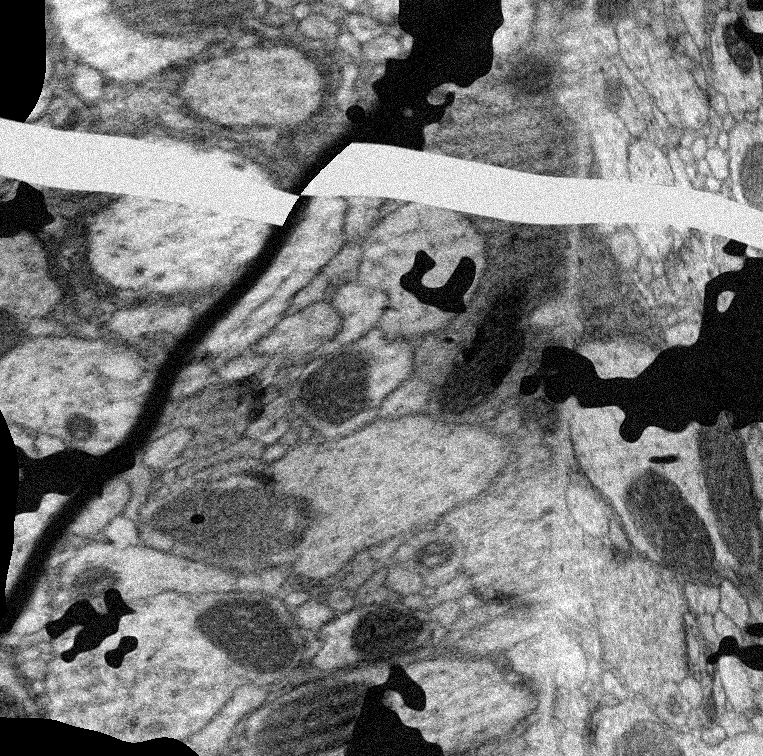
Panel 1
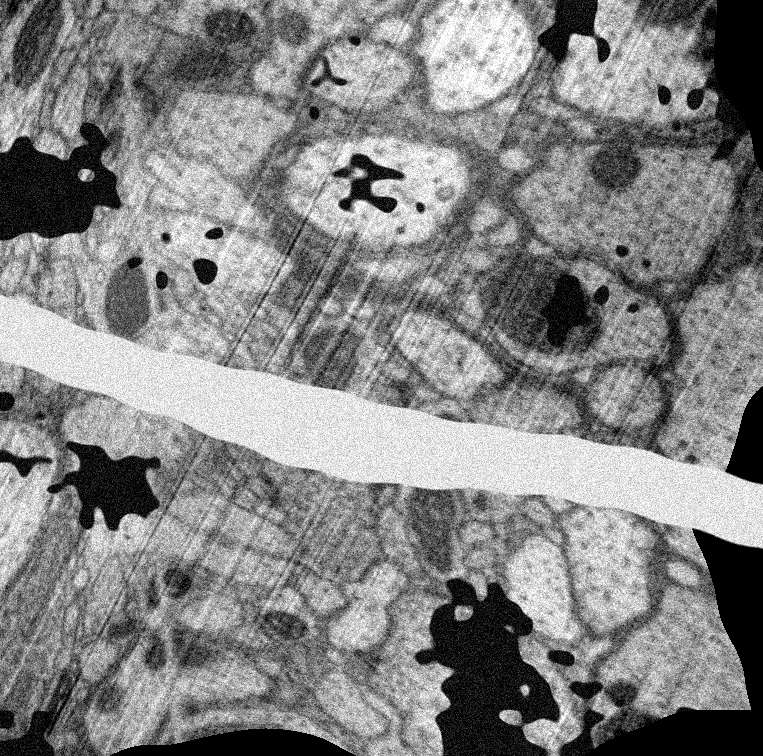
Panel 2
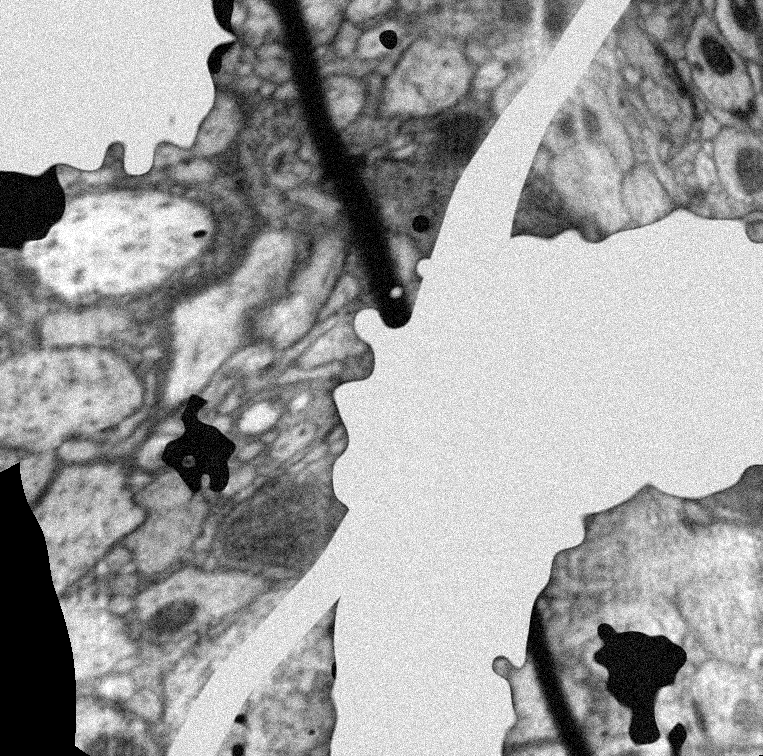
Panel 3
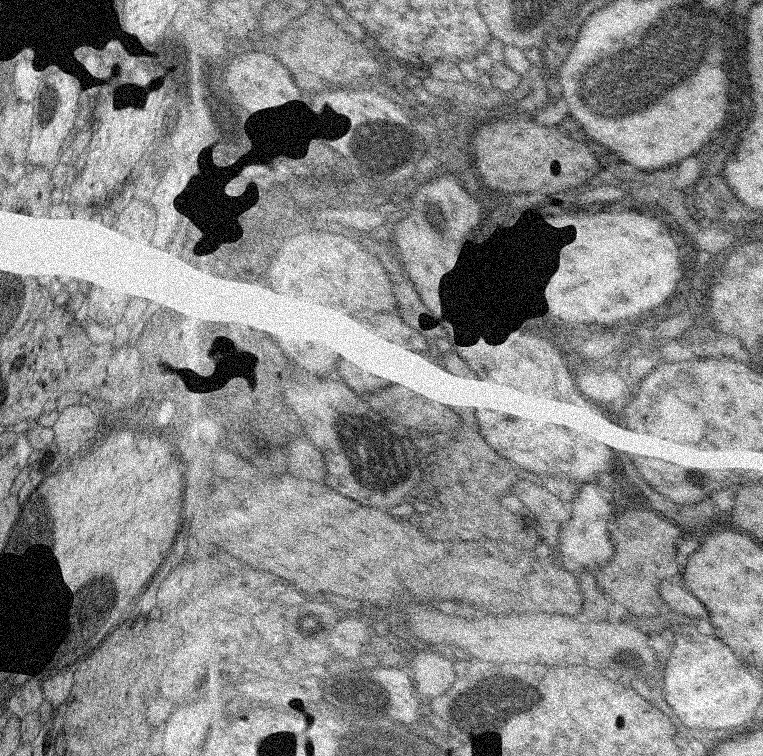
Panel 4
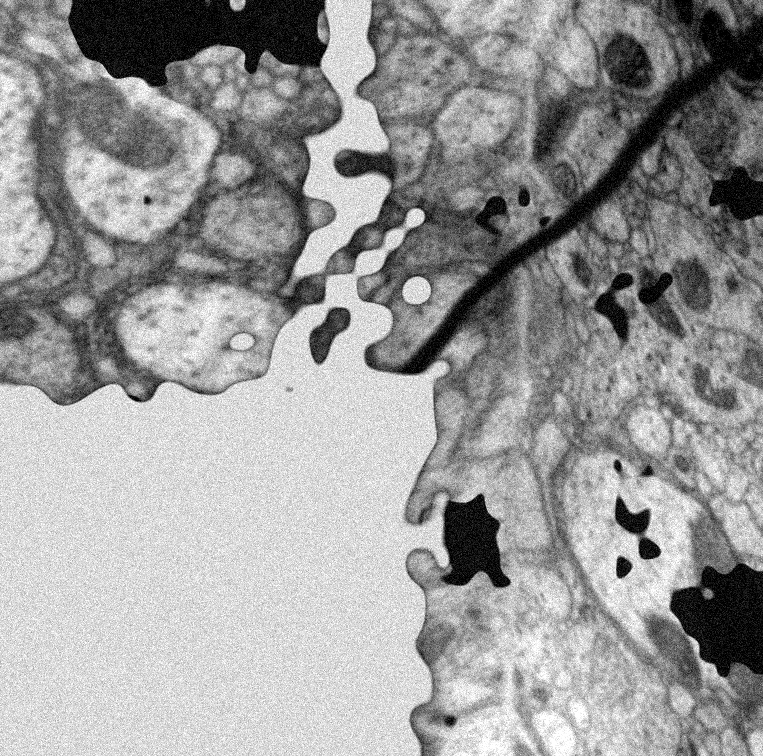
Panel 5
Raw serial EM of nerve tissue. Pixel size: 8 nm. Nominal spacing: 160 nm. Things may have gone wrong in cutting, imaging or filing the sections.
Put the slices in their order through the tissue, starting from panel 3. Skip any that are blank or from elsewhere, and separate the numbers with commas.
3, 1, 4, 5, 2

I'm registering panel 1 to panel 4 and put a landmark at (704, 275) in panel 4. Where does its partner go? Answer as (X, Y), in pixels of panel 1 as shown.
(105, 256)

